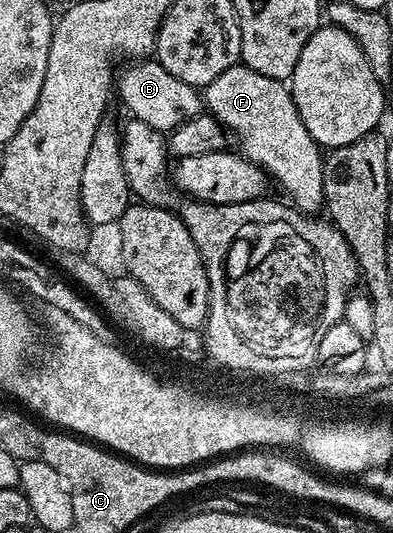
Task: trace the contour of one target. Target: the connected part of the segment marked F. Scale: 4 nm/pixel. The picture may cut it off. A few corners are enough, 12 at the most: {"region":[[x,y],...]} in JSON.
{"region":[[239,62],[209,115],[303,214],[323,207],[324,152],[283,81]]}

